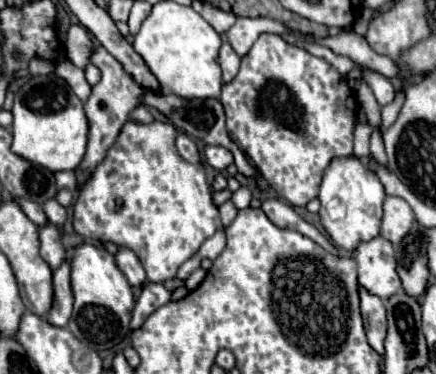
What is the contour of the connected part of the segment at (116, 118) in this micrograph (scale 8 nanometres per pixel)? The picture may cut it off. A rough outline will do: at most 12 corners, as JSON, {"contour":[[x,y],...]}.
{"contour":[[103,46],[85,102],[89,144],[79,184],[105,158],[145,92]]}

